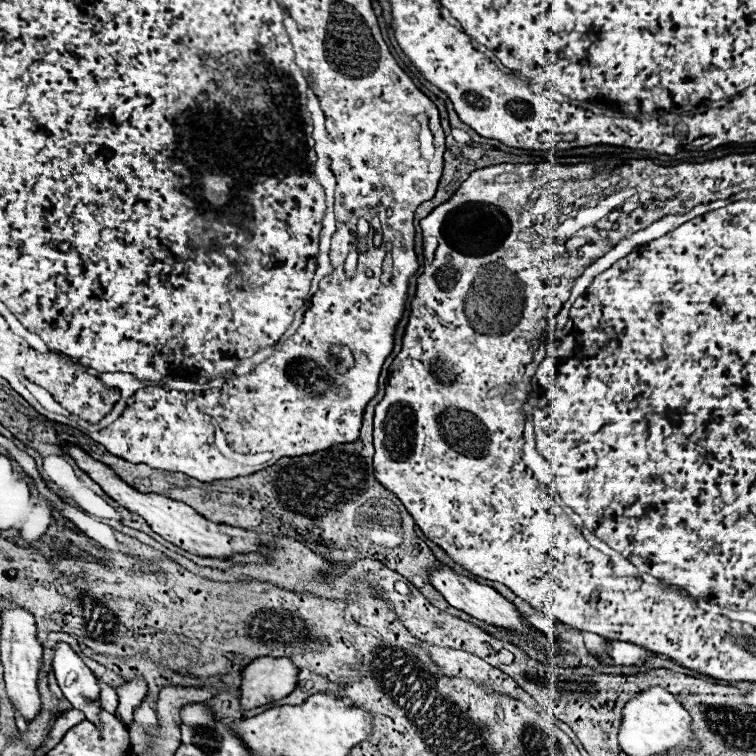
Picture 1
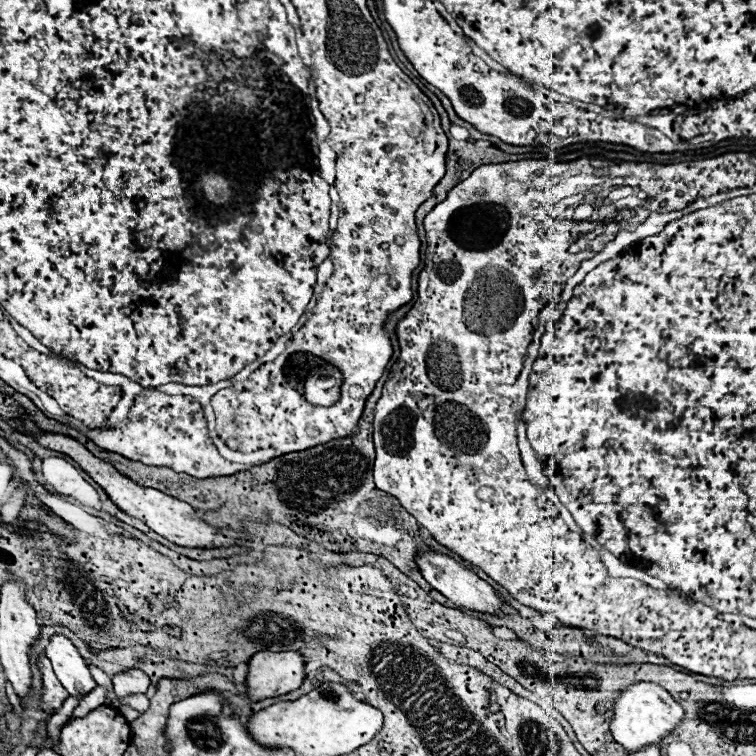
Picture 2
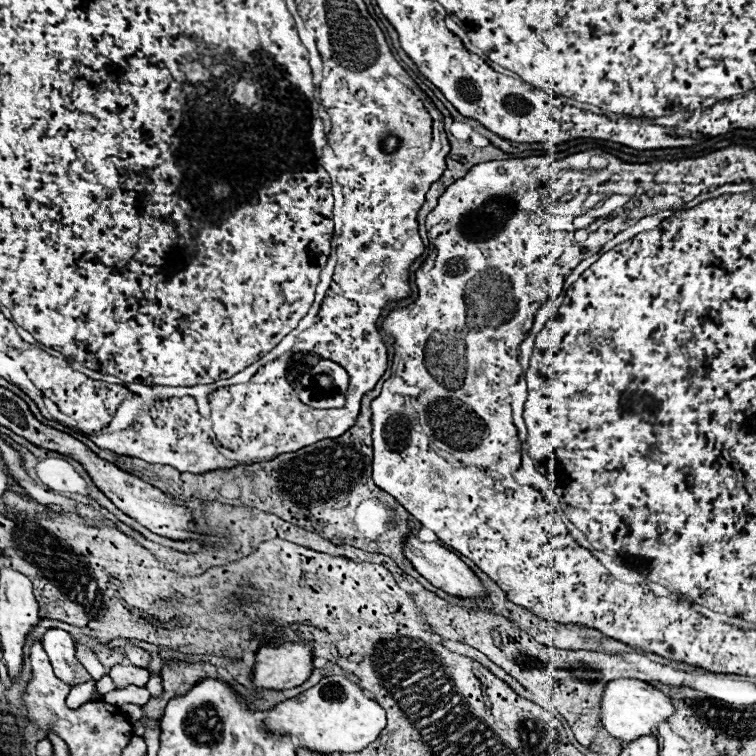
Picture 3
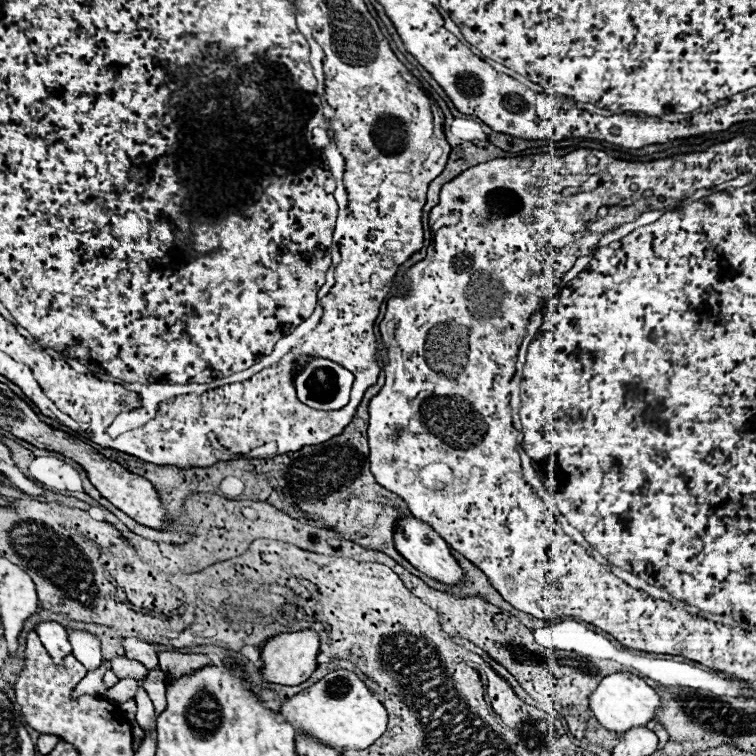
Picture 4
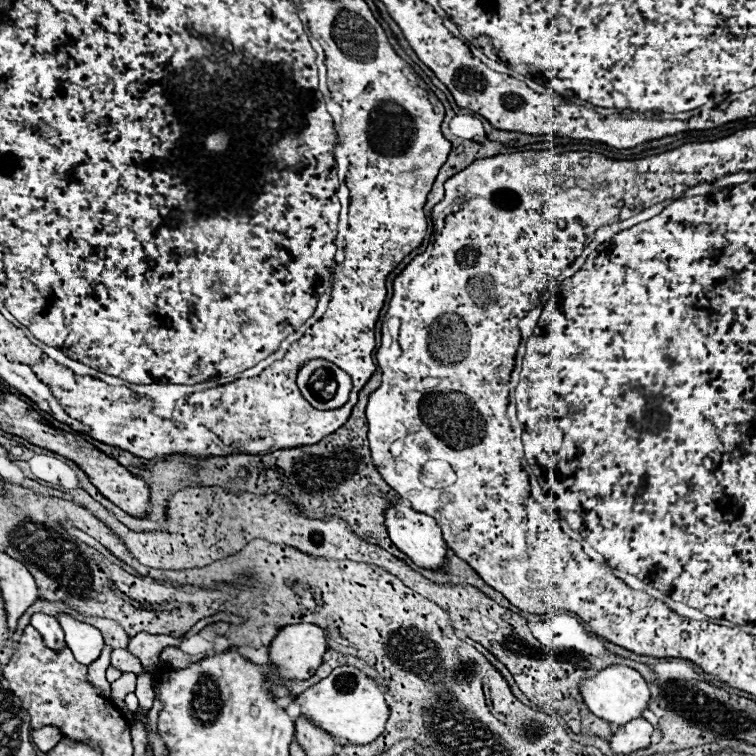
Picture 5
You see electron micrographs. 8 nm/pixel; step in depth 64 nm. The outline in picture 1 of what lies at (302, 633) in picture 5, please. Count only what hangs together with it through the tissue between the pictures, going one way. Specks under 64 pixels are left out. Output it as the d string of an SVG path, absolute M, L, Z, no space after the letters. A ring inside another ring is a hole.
M262 656L254 658L242 670L240 702L242 710L252 710L268 702L276 702L288 696L298 686L300 670L294 666L292 658Z

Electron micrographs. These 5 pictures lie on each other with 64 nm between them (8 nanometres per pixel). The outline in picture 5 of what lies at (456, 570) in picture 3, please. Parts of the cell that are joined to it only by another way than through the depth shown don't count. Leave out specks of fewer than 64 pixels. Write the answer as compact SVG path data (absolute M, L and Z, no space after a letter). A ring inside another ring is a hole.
M396 500L392 504L388 504L386 508L386 528L388 528L388 536L392 538L392 542L408 554L408 558L422 568L430 568L430 570L440 570L446 564L446 542L442 540L442 532L440 526L436 524L436 520L432 520L430 516L416 512L414 508L410 508L410 504L406 500Z

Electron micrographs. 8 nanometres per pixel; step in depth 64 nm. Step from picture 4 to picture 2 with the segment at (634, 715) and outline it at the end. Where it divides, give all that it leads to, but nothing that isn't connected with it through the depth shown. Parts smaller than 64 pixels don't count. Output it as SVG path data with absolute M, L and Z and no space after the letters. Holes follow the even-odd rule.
M636 682L620 690L618 698L612 704L612 712L614 714L610 718L610 734L628 752L640 750L644 744L662 742L666 732L672 732L684 716L684 710L680 708L680 704L664 688L652 682Z

